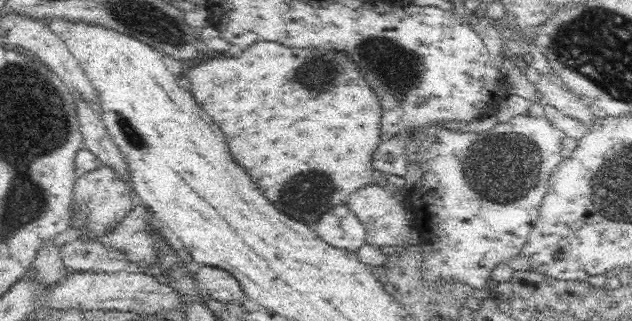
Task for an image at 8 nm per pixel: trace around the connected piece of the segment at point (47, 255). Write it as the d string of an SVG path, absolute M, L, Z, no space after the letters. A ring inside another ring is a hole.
M47 241L38 248L33 266L37 269L38 278L48 288L60 283L71 272L62 262L59 243L53 241Z

